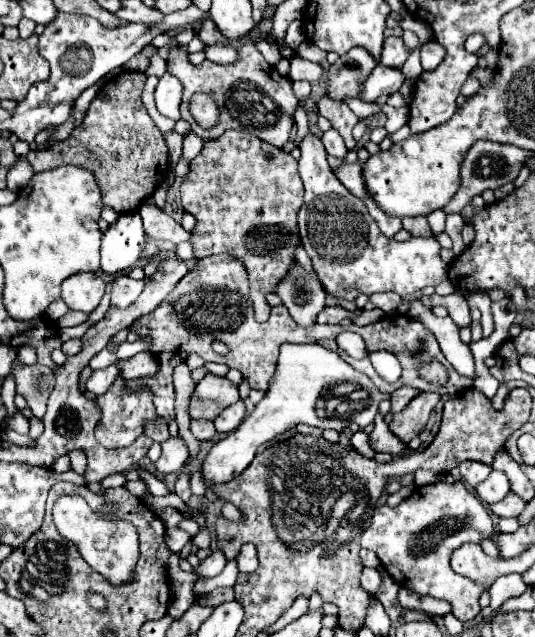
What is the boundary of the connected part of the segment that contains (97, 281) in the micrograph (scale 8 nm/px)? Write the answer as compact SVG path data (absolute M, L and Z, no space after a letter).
M74 274L62 284L62 300L70 310L90 314L98 308L106 290L106 282L98 274Z

